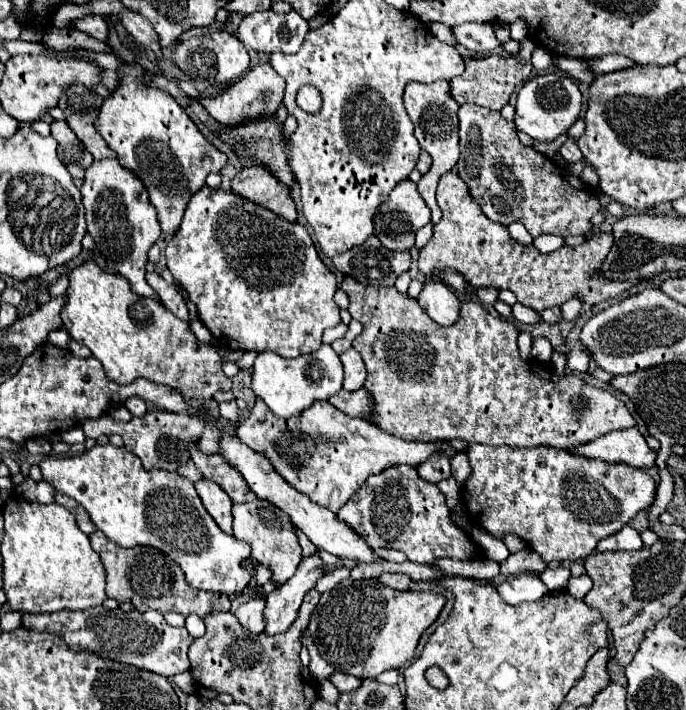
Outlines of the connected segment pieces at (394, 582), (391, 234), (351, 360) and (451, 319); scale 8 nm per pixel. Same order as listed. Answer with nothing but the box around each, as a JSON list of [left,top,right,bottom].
[[378,574,412,590],[374,180,430,252],[340,348,366,390],[418,280,460,326]]

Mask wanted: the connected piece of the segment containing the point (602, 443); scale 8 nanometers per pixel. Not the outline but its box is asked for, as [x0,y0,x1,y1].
[570,426,658,468]

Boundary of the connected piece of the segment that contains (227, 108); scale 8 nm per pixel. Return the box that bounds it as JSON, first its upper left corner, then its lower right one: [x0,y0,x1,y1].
[200,64,284,124]

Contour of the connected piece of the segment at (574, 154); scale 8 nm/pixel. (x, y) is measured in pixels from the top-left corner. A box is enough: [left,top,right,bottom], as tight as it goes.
[560,140,582,164]

